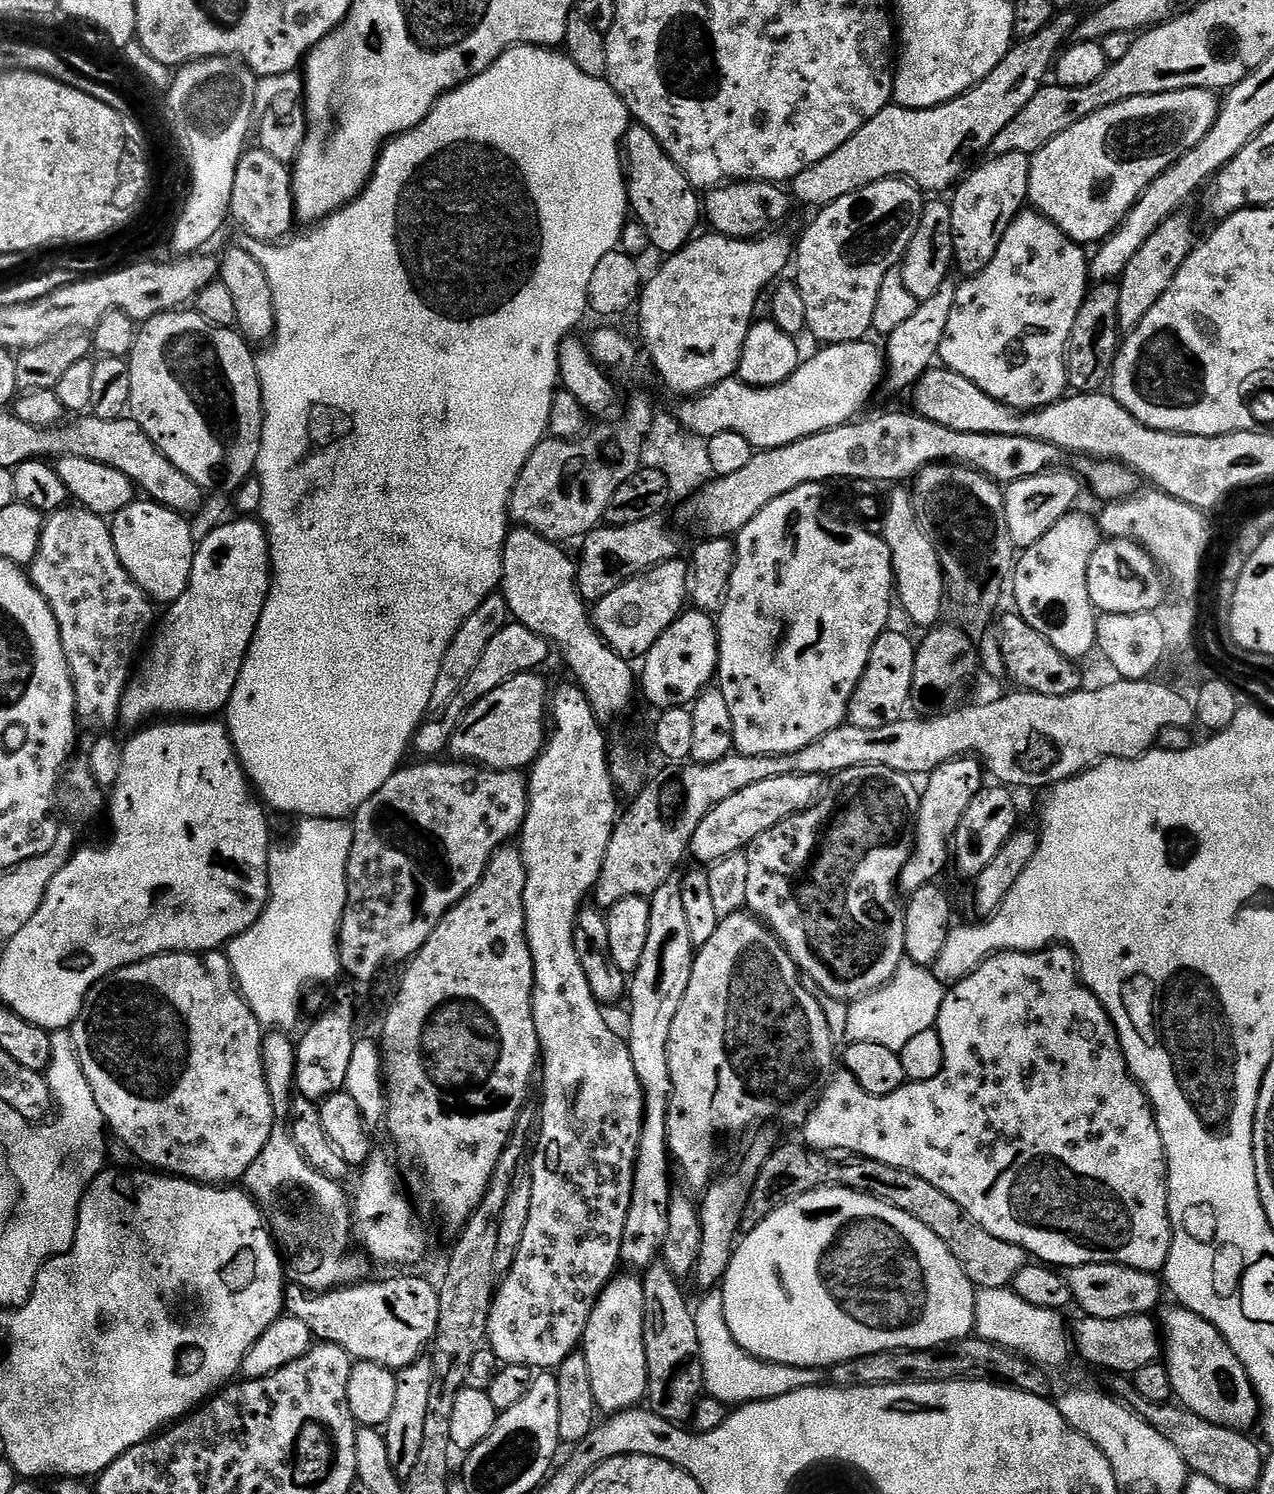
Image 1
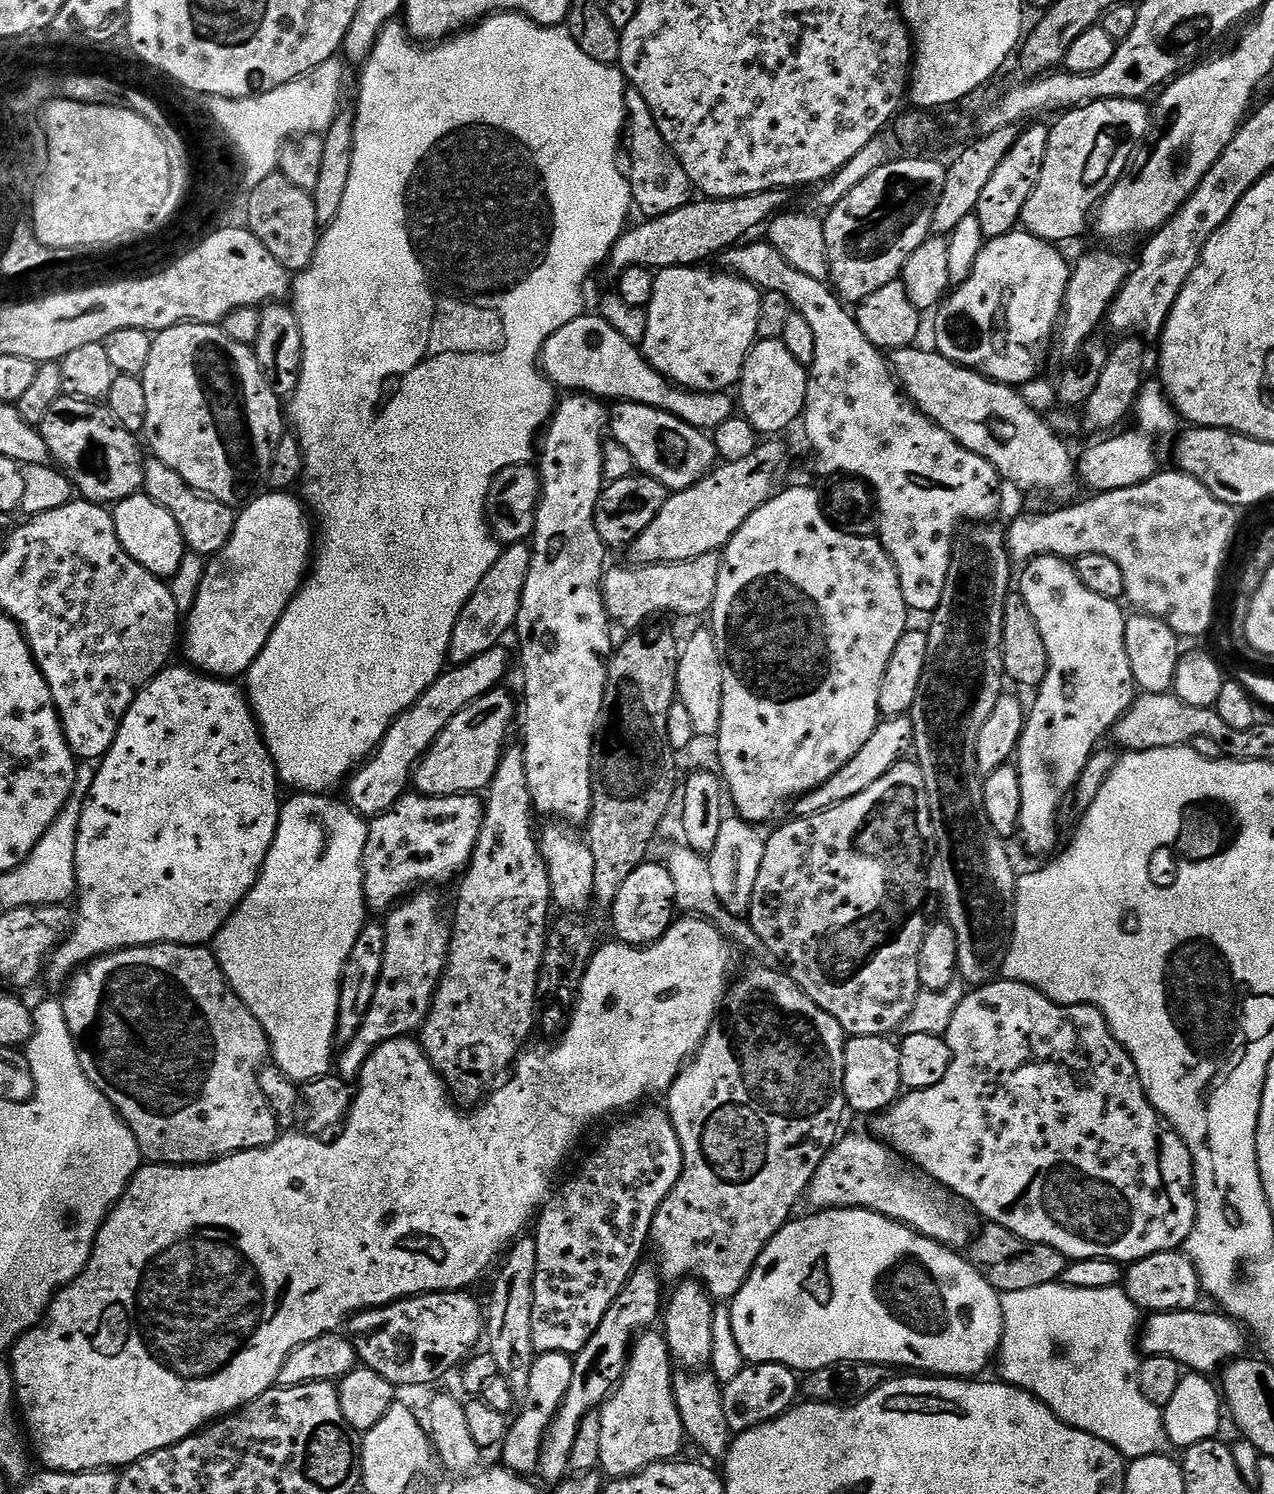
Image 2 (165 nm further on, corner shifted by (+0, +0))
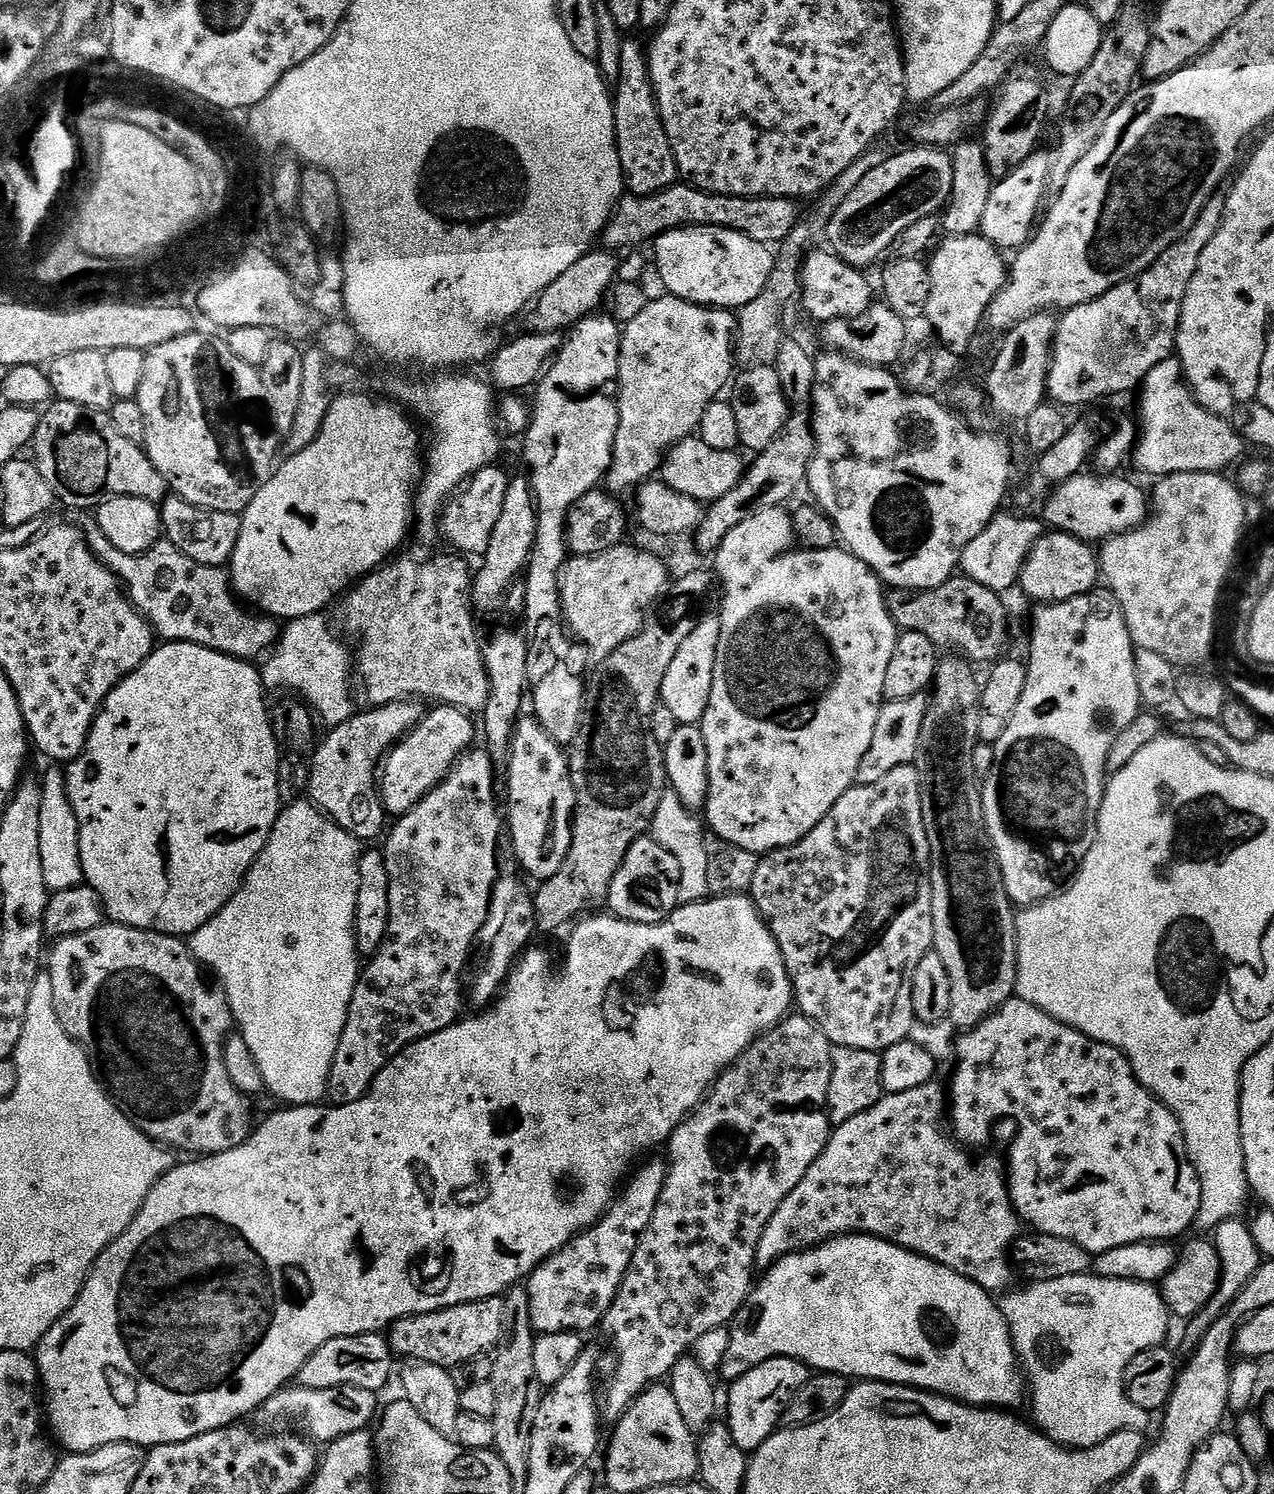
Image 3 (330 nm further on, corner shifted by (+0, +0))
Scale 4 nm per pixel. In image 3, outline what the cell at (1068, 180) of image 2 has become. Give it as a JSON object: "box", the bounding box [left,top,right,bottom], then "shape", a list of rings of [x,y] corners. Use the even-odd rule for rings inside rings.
{"box":[980,150,1052,250],"shape":[[[1037,150],[1010,175],[999,177],[993,183],[990,202],[986,202],[986,214],[982,214],[980,232],[996,249],[1019,250],[1032,239],[1045,207],[1044,187],[1049,187],[1051,175],[1052,156],[1044,153],[1044,150]]]}

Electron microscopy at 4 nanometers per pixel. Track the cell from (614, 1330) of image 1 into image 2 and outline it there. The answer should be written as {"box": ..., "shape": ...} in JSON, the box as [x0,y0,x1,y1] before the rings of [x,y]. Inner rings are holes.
{"box":[599,1330,686,1478],"shape":[[[645,1330],[639,1333],[632,1341],[623,1378],[599,1409],[602,1422],[599,1471],[605,1472],[608,1478],[635,1476],[646,1466],[672,1462],[679,1457],[676,1455],[686,1444],[686,1437],[675,1404],[673,1375],[674,1361],[668,1343],[664,1341],[663,1331]]]}

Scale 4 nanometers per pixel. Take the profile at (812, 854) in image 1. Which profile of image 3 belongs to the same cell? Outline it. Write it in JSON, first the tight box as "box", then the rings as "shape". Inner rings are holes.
{"box":[750,764,934,1054],"shape":[[[912,764],[898,766],[898,770],[890,770],[886,778],[869,784],[856,784],[838,802],[834,802],[834,810],[802,838],[794,846],[779,848],[758,859],[758,870],[754,870],[754,882],[750,889],[754,906],[760,911],[760,917],[766,922],[770,934],[780,947],[788,976],[792,980],[794,1004],[803,1015],[813,1020],[826,1034],[826,1038],[838,1048],[850,1050],[870,1050],[883,1054],[887,1048],[898,1042],[909,1039],[912,1029],[917,1023],[914,1014],[914,970],[918,970],[918,962],[933,951],[934,914],[932,913],[932,855],[930,854],[930,838],[926,834],[926,822],[922,818],[922,786],[920,771]]]}

